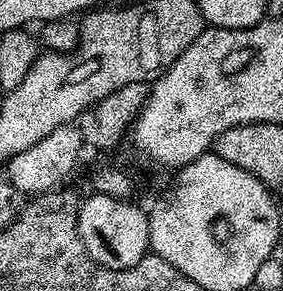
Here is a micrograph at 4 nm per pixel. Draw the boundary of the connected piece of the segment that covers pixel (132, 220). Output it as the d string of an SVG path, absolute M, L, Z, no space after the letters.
M90 194L90 199L80 204L77 213L79 237L99 265L107 269L134 267L150 250L149 216L136 207L136 202L116 199L107 195Z

